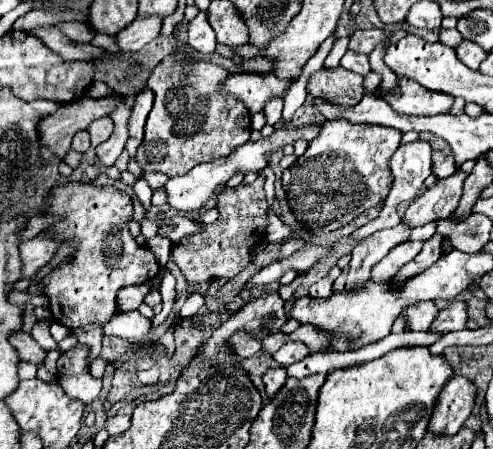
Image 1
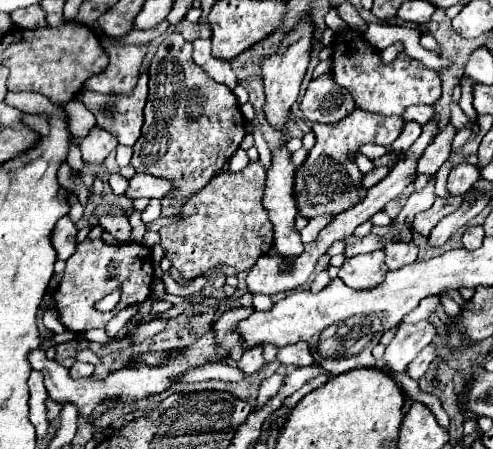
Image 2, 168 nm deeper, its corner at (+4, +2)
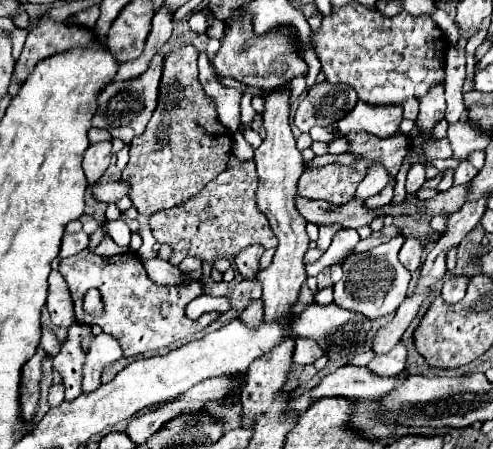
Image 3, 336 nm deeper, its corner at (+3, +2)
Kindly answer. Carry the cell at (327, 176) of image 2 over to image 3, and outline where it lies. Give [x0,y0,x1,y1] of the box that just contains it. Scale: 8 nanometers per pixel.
[332,101,402,137]

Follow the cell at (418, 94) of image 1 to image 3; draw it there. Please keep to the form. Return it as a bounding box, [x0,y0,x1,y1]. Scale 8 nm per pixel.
[312,1,448,105]

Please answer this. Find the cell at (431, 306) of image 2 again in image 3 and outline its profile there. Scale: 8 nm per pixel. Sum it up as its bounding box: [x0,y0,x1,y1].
[440,275,470,305]

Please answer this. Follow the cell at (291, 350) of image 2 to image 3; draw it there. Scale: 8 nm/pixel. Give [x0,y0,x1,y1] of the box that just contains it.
[292,339,322,365]

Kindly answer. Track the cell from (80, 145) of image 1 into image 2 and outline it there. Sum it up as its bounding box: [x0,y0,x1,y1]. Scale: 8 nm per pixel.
[67,99,95,139]

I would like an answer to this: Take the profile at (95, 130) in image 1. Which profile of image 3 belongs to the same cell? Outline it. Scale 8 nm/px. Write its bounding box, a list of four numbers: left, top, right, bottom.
[84,141,112,183]

